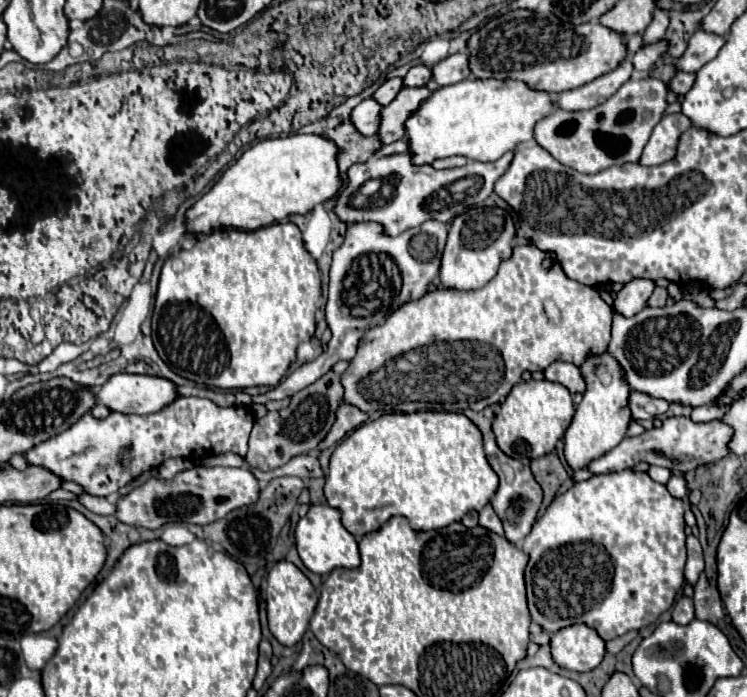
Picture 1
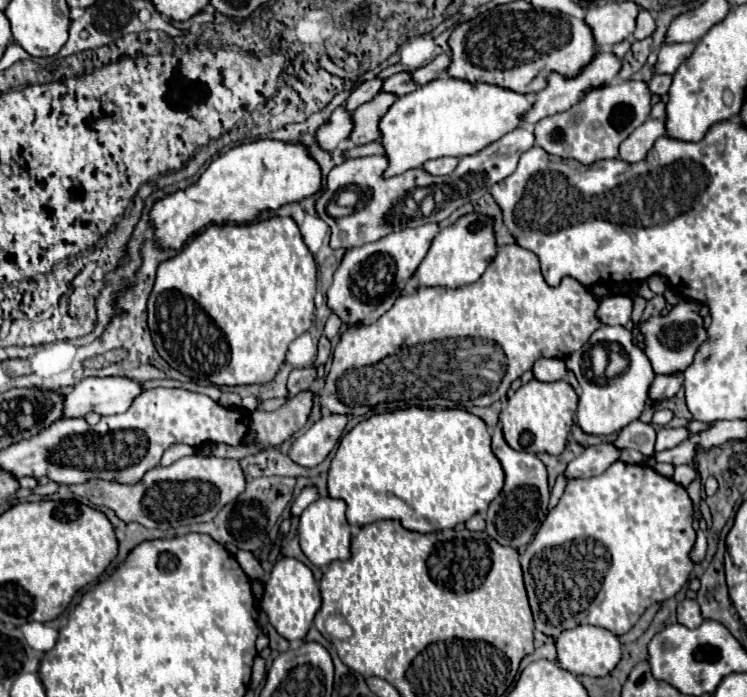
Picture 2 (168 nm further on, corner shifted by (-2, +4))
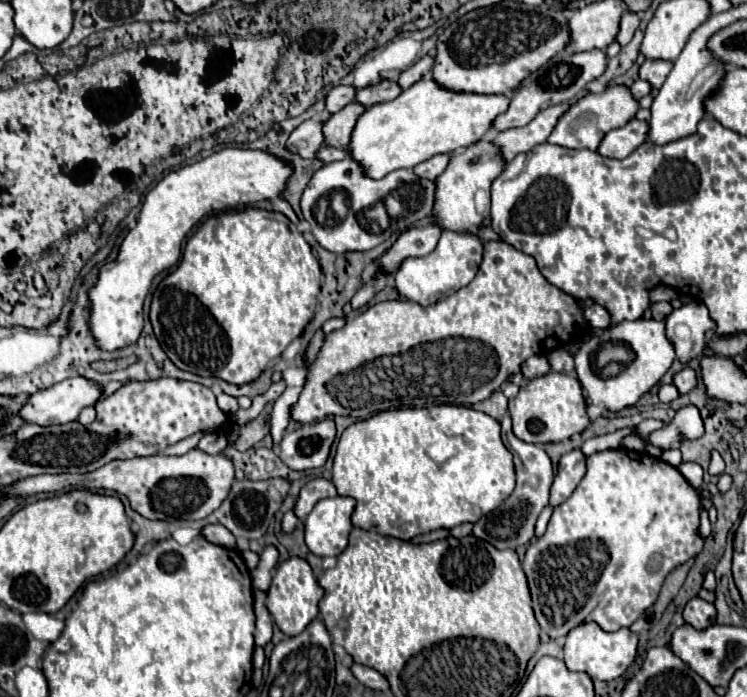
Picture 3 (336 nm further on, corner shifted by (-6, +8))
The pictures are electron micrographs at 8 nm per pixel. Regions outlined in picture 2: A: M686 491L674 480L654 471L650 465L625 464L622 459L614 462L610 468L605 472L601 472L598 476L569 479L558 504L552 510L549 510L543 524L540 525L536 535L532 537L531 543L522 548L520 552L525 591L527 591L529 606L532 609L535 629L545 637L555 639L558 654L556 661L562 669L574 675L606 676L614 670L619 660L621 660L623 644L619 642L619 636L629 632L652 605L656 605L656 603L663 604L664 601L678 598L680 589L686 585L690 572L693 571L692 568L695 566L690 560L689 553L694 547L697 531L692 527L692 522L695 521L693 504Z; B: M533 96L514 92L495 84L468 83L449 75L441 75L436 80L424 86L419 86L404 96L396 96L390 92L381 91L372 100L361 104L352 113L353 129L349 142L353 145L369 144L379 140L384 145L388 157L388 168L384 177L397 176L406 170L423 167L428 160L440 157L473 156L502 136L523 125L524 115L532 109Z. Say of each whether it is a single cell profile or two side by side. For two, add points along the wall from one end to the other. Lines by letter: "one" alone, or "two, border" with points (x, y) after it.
A: two, border (618, 637), (600, 625), (582, 623), (565, 629), (556, 639)
B: two, border (399, 97), (379, 120), (379, 139)

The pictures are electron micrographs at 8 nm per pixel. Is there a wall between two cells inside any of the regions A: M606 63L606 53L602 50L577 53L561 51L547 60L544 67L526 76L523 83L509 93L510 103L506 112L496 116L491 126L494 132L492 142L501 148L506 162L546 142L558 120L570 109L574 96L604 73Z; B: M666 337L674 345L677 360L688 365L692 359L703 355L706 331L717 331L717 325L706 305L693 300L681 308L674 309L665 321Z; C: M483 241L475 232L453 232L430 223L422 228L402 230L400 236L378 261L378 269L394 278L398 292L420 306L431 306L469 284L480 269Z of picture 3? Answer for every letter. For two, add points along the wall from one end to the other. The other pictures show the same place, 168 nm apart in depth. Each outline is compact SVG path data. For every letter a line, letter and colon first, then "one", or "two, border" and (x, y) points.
A: two, border (571, 102), (564, 101), (550, 105), (538, 112), (524, 125), (494, 132)
B: one
C: two, border (442, 229), (432, 251), (426, 255), (408, 256), (399, 264), (394, 275)

